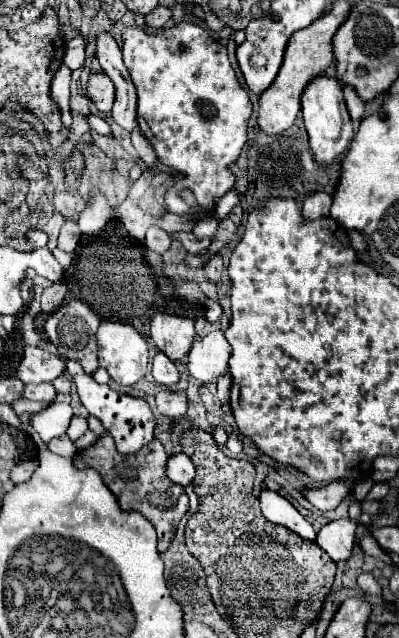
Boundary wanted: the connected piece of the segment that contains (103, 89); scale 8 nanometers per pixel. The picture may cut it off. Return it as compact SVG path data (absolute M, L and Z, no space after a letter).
M102 72L92 74L90 80L88 80L86 94L96 104L96 108L100 112L110 112L112 110L116 90L114 90L114 84L110 82L110 78L106 78L106 74L102 74Z

